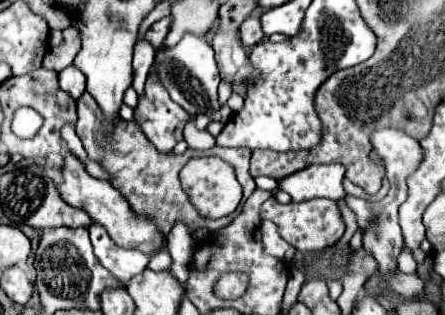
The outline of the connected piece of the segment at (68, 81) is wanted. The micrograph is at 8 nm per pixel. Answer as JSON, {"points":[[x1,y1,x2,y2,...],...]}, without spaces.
{"points":[[67,66,65,70,59,72,59,86,77,100,85,92,85,76,75,66]]}

